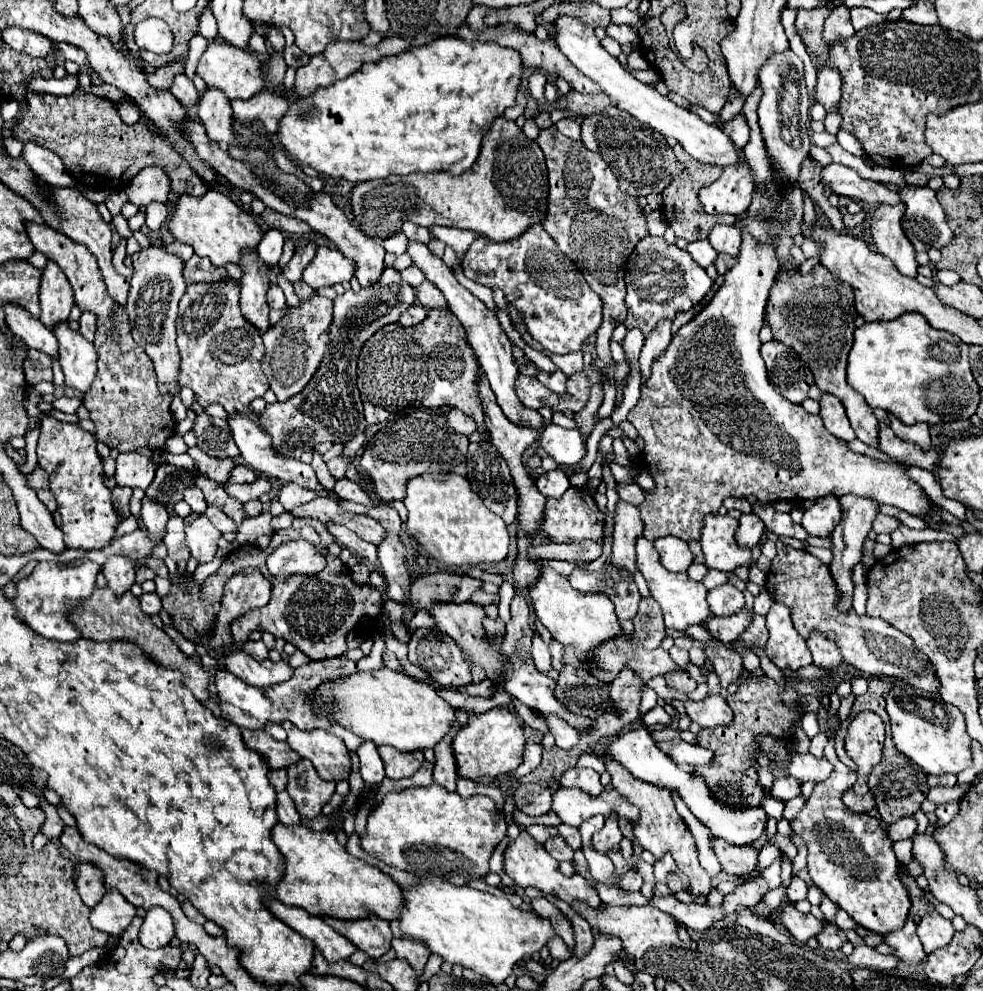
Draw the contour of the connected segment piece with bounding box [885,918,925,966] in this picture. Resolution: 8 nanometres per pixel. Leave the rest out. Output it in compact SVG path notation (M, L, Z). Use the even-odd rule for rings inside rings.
M911 918L905 922L905 926L901 930L889 932L885 936L885 944L895 950L893 956L901 964L915 966L915 964L921 964L925 960L925 950L923 950L923 944L915 932L915 922Z

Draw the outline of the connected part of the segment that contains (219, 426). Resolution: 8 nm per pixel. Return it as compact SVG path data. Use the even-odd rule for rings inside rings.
M201 412L197 416L193 432L197 436L197 446L203 452L207 452L209 456L213 456L213 454L239 456L237 444L233 442L231 430L223 418L213 418L213 416L207 416Z

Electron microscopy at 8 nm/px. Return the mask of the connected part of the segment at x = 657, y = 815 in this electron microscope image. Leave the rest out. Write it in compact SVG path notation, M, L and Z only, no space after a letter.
M601 754L601 758L605 760L607 772L611 774L613 788L627 802L631 802L631 804L635 804L639 808L641 818L639 818L639 824L633 828L633 834L639 840L639 844L645 850L649 850L657 860L661 860L665 854L671 854L675 864L677 864L677 868L679 868L679 872L687 876L687 882L683 882L677 874L669 874L669 878L667 878L669 890L673 890L673 892L689 892L693 896L707 896L713 890L713 880L711 880L711 876L705 872L705 868L699 862L699 850L695 846L695 838L693 838L689 826L685 824L685 820L677 814L673 798L671 798L671 792L665 790L665 788L659 788L659 786L653 786L649 782L641 782L641 780L633 778L623 766L619 766L617 762L605 758L603 754Z

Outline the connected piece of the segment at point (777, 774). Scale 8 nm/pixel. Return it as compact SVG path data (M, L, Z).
M795 754L789 766L779 766L777 762L771 762L769 772L773 778L797 778L799 782L813 782L819 784L831 774L833 766L825 758L815 758L813 754Z

